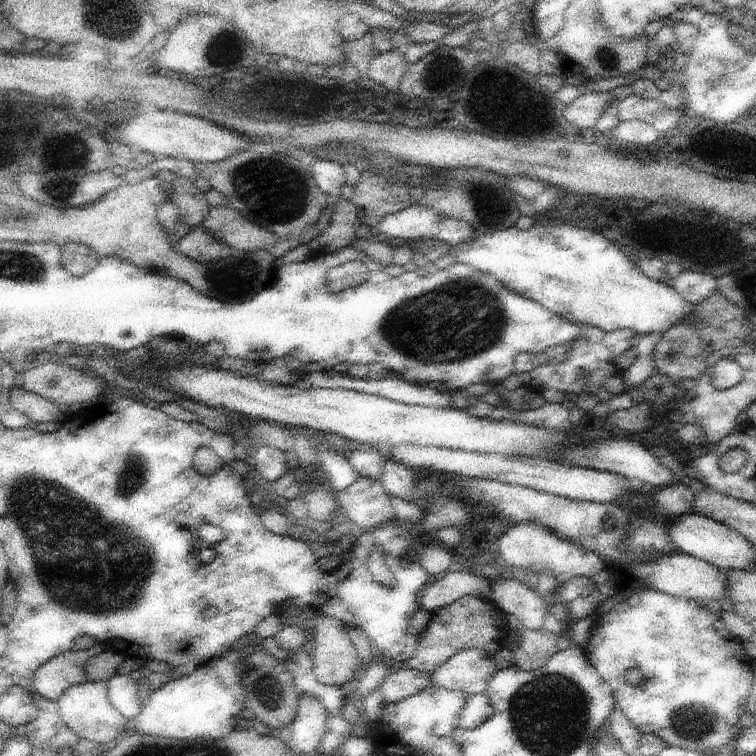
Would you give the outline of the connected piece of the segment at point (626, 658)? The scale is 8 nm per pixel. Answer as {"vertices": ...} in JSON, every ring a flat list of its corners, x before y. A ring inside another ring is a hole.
{"vertices":[[646,588,638,594,634,594,630,600,625,600,616,604,610,612,598,614,596,620,590,628,589,642,584,646,584,656,588,662,594,666,594,670,610,685,615,698,616,708,622,710,625,717,642,732,654,732,658,734,667,746,676,746,678,748,697,750,707,754,717,753,720,746,724,744,733,744,740,736,743,728,740,728,740,718,747,712,747,702,752,695,755,678,755,661,750,658,742,646,743,641,724,624,721,612,712,612,706,605,699,606,694,599,672,596,656,589],[630,668,636,668,644,674,644,684,640,682,638,686,632,686,626,680,626,672]]}

